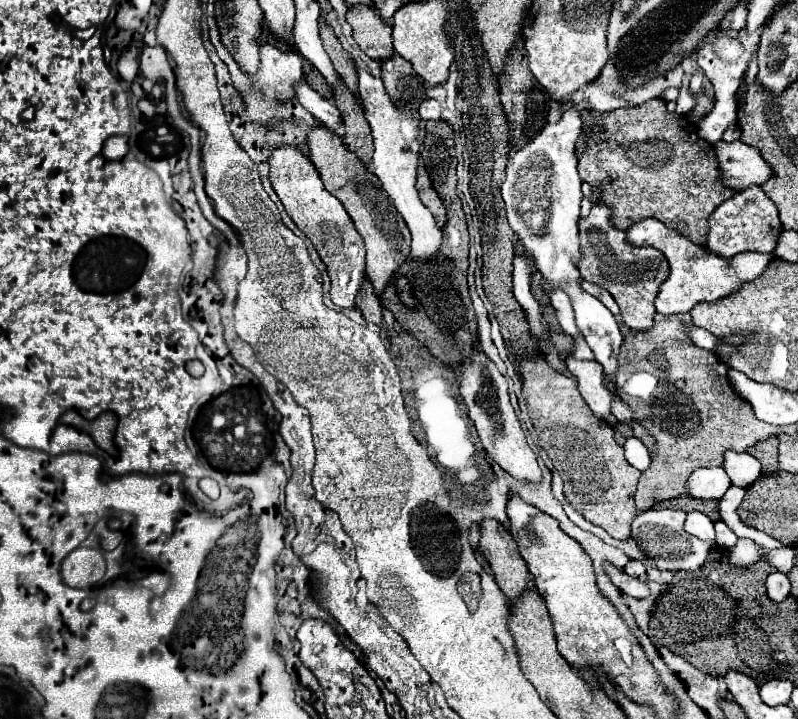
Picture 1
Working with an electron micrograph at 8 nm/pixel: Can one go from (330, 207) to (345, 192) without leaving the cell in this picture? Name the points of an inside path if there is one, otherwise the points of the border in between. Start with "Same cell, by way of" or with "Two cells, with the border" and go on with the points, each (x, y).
Two cells, with the border (315, 167), (322, 179), (324, 188), (342, 202), (342, 206), (346, 209), (348, 216), (352, 219), (356, 230), (360, 234)

